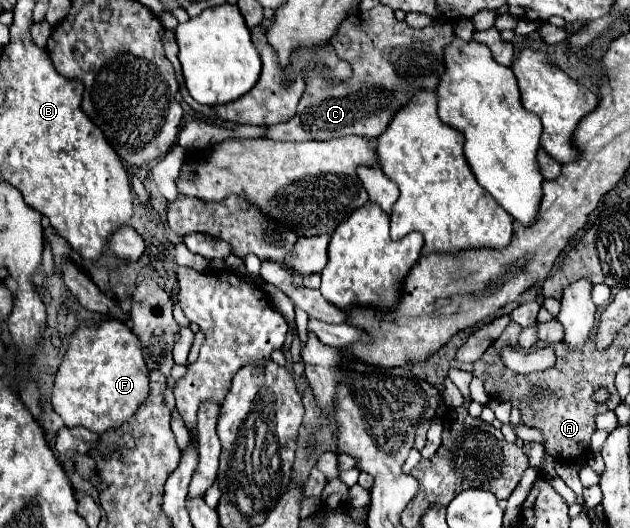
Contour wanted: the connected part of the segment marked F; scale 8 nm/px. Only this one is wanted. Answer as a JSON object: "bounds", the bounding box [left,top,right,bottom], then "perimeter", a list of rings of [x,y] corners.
{"bounds":[51,319,149,435],"perimeter":[[[117,319],[103,321],[97,329],[93,329],[93,321],[83,321],[69,341],[51,395],[53,409],[65,421],[65,427],[83,425],[101,435],[131,419],[147,395],[149,369],[135,333]]]}

